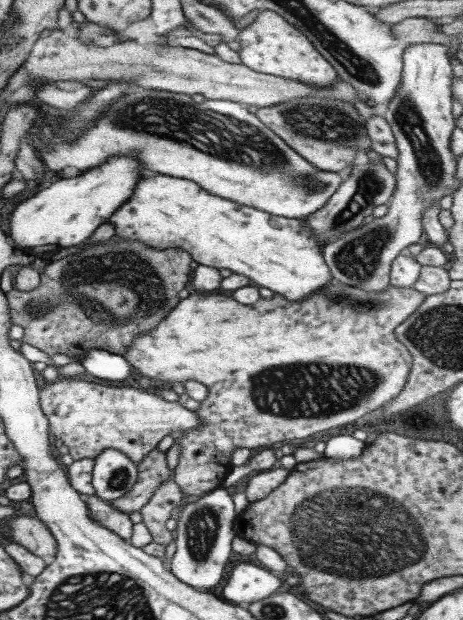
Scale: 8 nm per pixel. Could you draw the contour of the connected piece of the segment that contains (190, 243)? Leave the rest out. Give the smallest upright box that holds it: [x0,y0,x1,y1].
[107,170,333,301]

